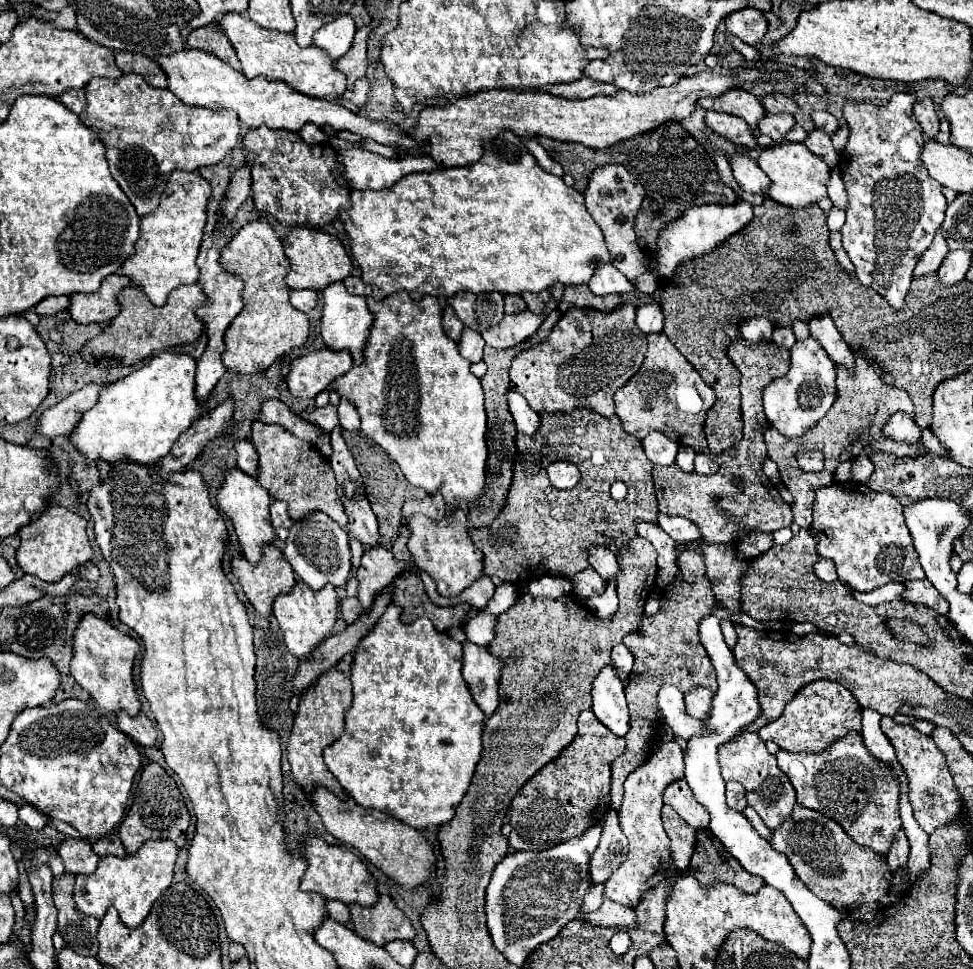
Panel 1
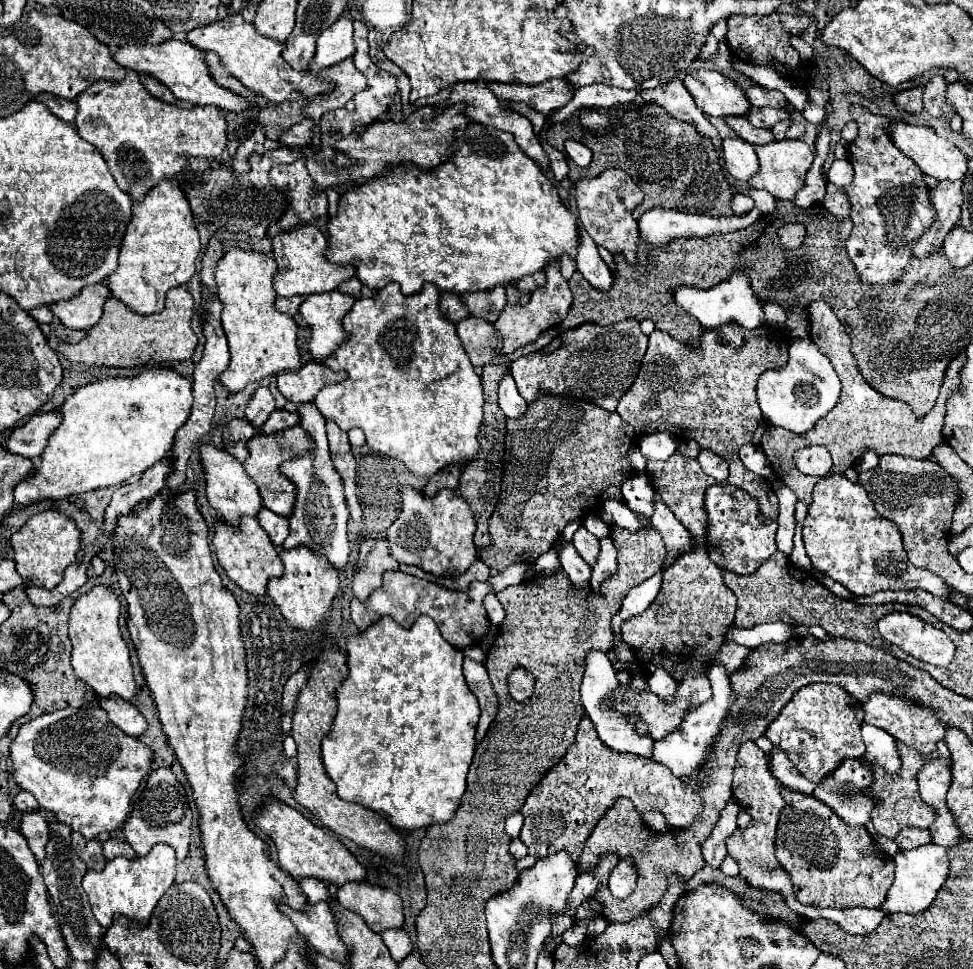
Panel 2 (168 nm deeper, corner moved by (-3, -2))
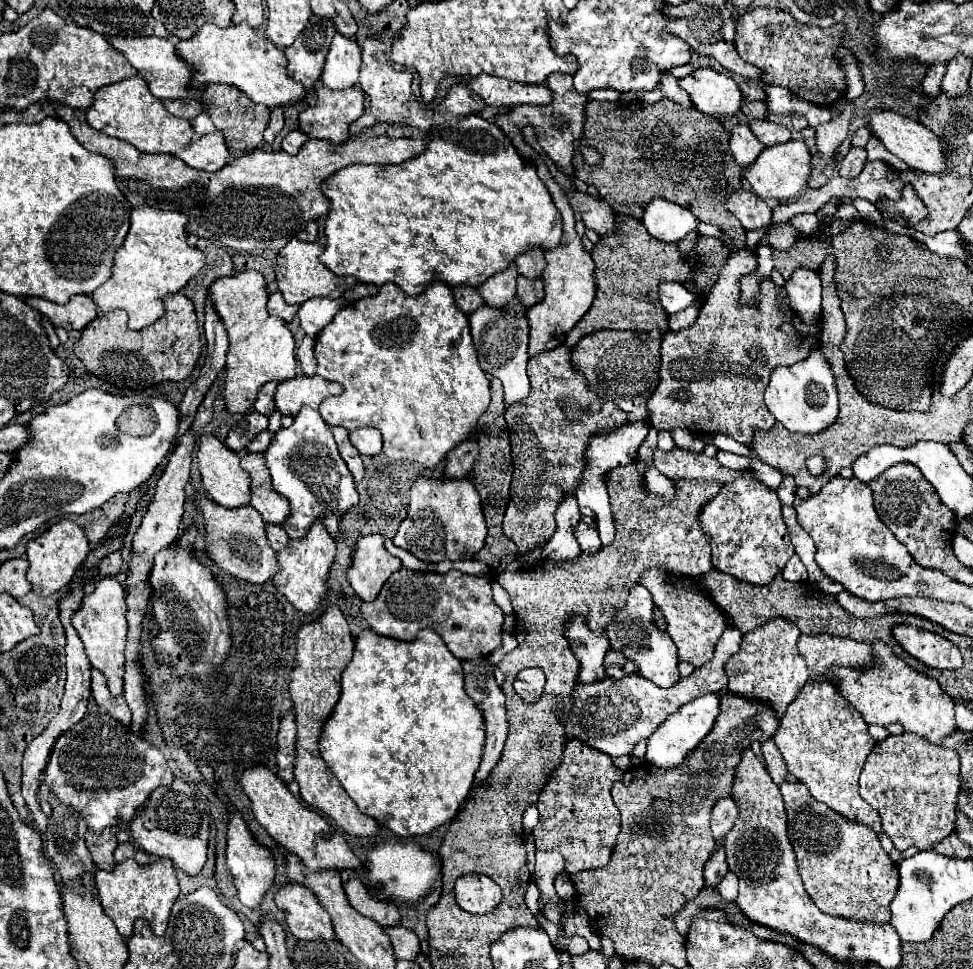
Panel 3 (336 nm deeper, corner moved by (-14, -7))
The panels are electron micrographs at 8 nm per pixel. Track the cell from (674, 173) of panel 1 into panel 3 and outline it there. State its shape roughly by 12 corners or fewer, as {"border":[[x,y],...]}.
{"border":[[671,100],[587,102],[575,176],[621,214],[653,198],[745,246],[729,132]]}

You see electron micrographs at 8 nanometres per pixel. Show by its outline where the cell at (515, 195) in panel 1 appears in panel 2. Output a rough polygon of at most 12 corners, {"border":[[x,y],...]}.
{"border":[[512,133],[348,189],[326,259],[370,289],[510,285],[578,229]]}

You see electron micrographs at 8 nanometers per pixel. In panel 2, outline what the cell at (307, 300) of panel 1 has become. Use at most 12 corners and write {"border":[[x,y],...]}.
{"border":[[302,295],[276,297],[274,307],[280,313],[296,315]]}

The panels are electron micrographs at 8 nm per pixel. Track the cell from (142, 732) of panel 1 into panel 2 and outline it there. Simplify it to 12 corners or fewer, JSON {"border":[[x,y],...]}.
{"border":[[98,697],[110,721],[126,735],[148,727],[142,713],[120,697]]}

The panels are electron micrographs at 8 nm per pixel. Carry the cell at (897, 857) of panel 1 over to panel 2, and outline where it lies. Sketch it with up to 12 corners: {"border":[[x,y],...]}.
{"border":[[908,827],[898,833],[900,849],[932,843],[930,831]]}

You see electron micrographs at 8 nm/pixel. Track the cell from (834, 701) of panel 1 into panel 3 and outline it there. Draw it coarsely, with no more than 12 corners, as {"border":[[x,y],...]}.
{"border":[[833,684],[787,706],[773,742],[813,798],[881,832],[859,794],[863,716]]}

